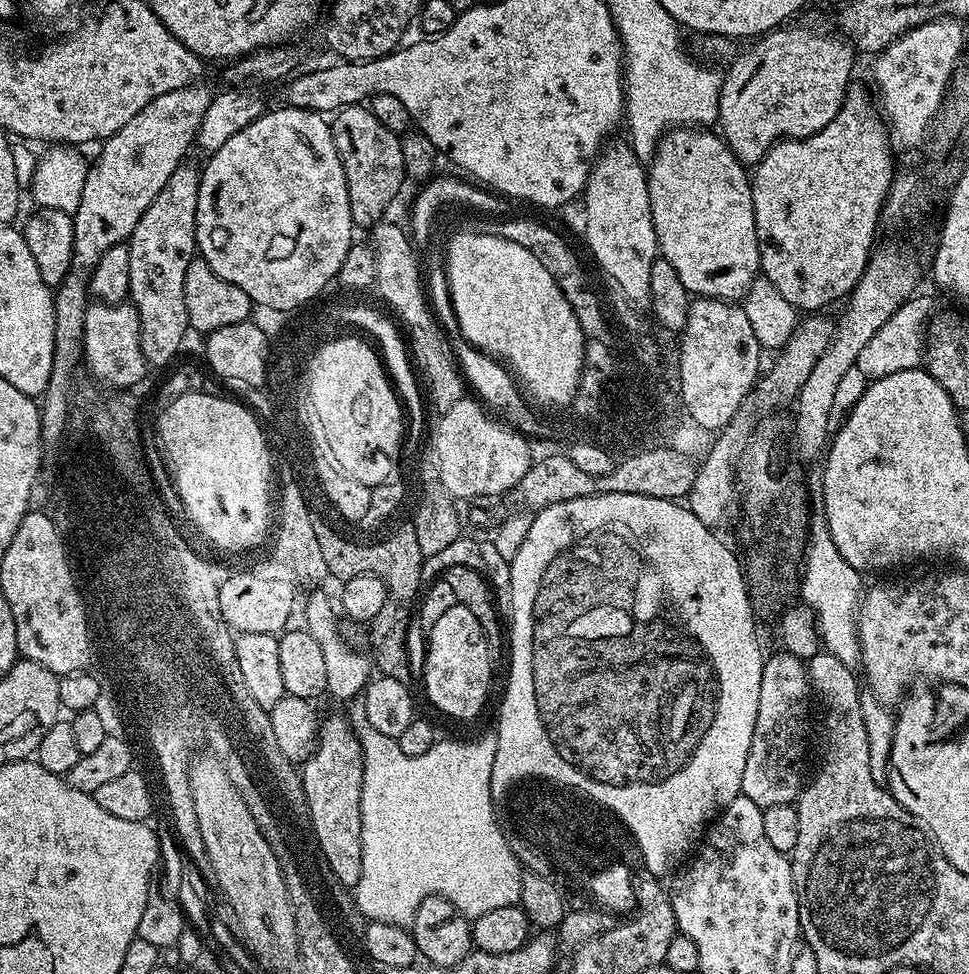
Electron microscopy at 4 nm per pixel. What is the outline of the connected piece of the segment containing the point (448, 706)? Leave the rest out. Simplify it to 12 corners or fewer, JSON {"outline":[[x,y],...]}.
{"outline":[[455,604],[427,629],[424,688],[472,720],[492,684],[478,618]]}

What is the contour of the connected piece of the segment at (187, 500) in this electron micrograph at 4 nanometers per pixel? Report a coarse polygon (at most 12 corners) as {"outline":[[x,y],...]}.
{"outline":[[190,394],[159,449],[184,515],[228,552],[268,532],[265,432]]}

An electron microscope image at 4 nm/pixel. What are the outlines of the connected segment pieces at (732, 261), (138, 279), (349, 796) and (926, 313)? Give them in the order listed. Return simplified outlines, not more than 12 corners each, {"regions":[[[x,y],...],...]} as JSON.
{"regions":[[[715,131],[647,165],[659,255],[693,297],[761,275],[752,182]],[[180,165],[126,241],[153,369],[189,335],[201,169]],[[343,715],[302,764],[318,846],[348,890],[362,874],[364,751]],[[913,295],[858,350],[868,381],[921,367],[934,315]]]}

